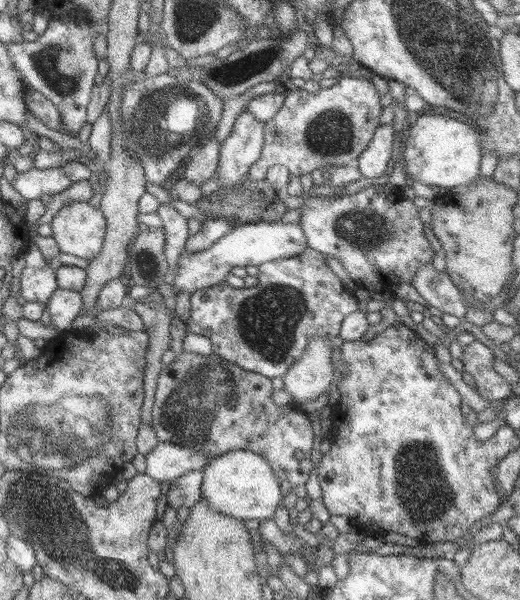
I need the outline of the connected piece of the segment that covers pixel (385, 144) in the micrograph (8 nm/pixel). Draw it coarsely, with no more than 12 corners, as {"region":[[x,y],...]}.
{"region":[[392,123],[378,124],[355,160],[364,178],[386,172],[394,140]]}

